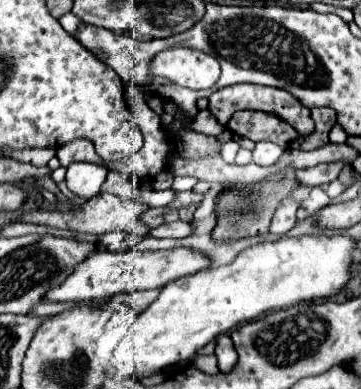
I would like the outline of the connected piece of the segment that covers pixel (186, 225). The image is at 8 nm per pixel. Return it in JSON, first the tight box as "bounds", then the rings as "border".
{"bounds":[150,220,194,238],"border":[[[176,220],[176,222],[170,222],[170,224],[162,224],[158,228],[152,228],[150,236],[156,236],[156,238],[186,238],[192,232],[194,232],[192,222]]]}

